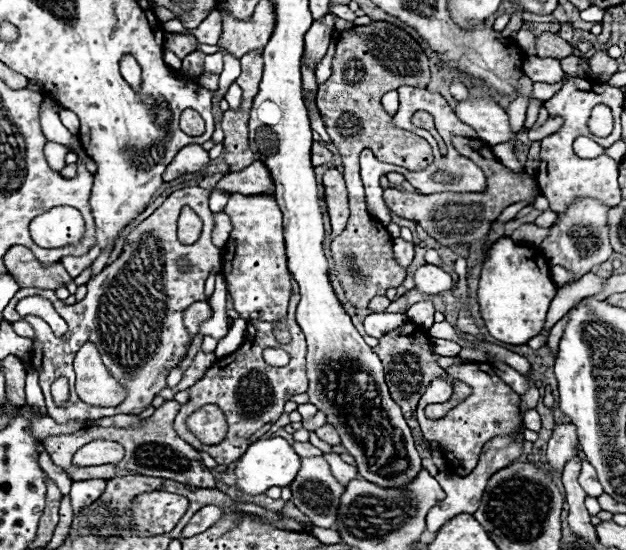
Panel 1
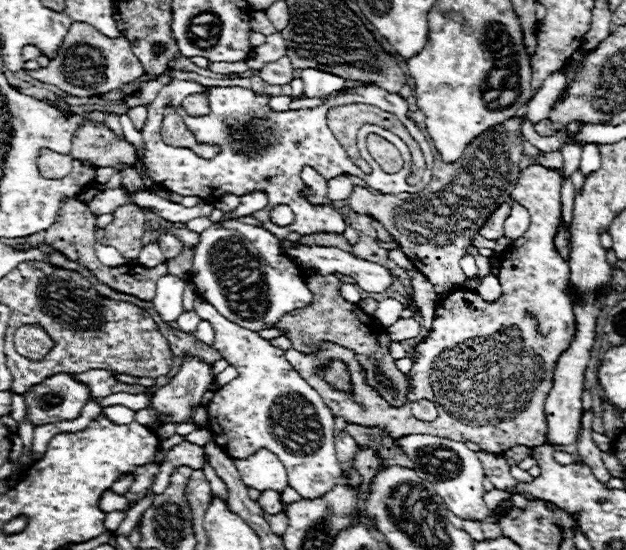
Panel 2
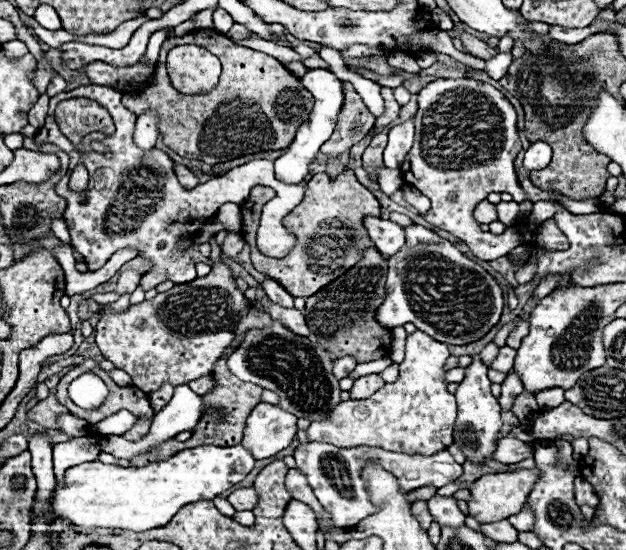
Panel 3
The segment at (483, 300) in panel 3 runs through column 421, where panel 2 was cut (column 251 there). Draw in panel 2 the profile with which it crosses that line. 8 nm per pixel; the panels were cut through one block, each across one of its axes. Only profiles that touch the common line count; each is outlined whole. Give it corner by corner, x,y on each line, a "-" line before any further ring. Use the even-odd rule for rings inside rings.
240,220
216,222
200,232
190,280
200,298
216,306
228,320
254,332
272,328
284,314
304,308
312,300
302,270
282,254
280,238
262,226
250,226

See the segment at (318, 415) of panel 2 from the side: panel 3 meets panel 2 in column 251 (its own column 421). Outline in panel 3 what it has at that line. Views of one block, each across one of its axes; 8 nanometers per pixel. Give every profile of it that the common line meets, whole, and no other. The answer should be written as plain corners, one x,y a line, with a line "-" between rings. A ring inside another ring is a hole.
416,330
408,334
406,358
400,364
398,380
386,384
370,398
340,402
328,420
312,422
306,428
308,442
326,442
338,448
378,446
390,452
422,456
432,456
448,448
456,422
456,398
446,390
446,382
442,380
442,366
448,356
448,346
426,332

